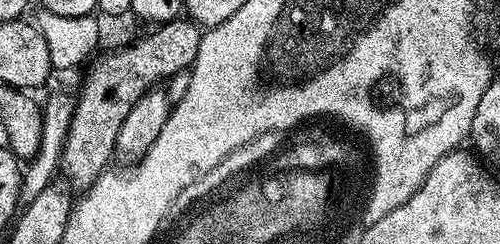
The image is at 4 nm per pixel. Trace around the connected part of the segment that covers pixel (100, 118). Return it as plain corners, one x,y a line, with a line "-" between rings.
179,16
173,18
171,22
165,22
151,30
154,30
151,34
146,34
143,38
138,38
135,42
130,42
127,46
112,51
83,80
82,91
77,91
72,124
68,128
68,136
64,140
60,163
61,177
75,191
85,192
89,190
90,185
111,165
114,158
114,149
116,148
116,135
120,133
120,124
124,124
124,119
128,116
128,112
132,112
136,100
140,100
140,96
144,96
159,84
165,83
174,73
189,70
194,65
203,31
193,25
189,18

